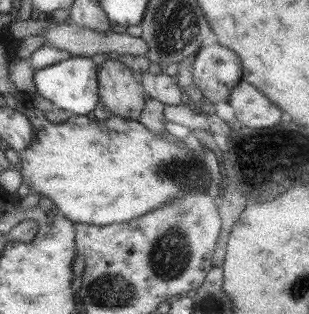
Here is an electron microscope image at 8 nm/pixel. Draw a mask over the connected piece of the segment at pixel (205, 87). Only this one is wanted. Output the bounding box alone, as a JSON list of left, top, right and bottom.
[193,44,243,105]

